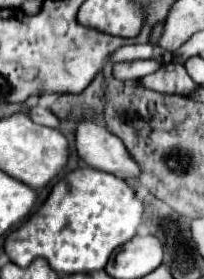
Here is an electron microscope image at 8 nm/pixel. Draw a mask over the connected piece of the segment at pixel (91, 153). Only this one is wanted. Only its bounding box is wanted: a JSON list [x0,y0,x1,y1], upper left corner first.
[76,119,140,181]

